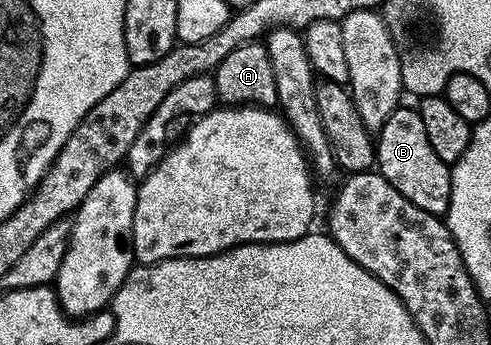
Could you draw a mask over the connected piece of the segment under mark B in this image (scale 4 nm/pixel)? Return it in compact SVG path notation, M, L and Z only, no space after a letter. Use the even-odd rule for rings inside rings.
M407 104L397 106L394 112L390 112L386 124L382 124L374 141L375 169L378 173L390 180L390 184L394 184L394 188L398 188L398 192L402 192L406 200L410 200L410 204L418 204L422 212L447 215L452 191L452 172L449 163L443 162L430 145L419 109L412 107L411 110Z

